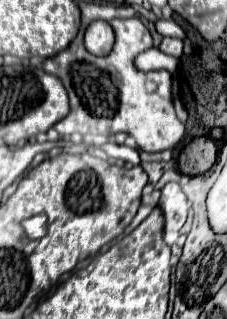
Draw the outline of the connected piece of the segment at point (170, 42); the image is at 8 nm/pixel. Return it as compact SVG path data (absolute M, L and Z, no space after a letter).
M162 38L158 48L160 48L160 52L164 52L168 56L174 56L174 58L182 56L182 40L178 40L178 38Z

